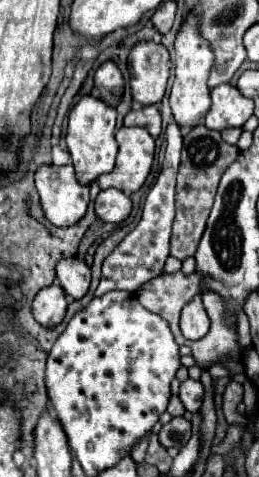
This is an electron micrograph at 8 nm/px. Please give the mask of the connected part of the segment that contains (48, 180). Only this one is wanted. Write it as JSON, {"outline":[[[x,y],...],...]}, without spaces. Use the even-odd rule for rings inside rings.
{"outline":[[[41,165],[35,171],[35,185],[45,217],[57,227],[75,225],[87,211],[89,185],[77,181],[73,165]]]}

